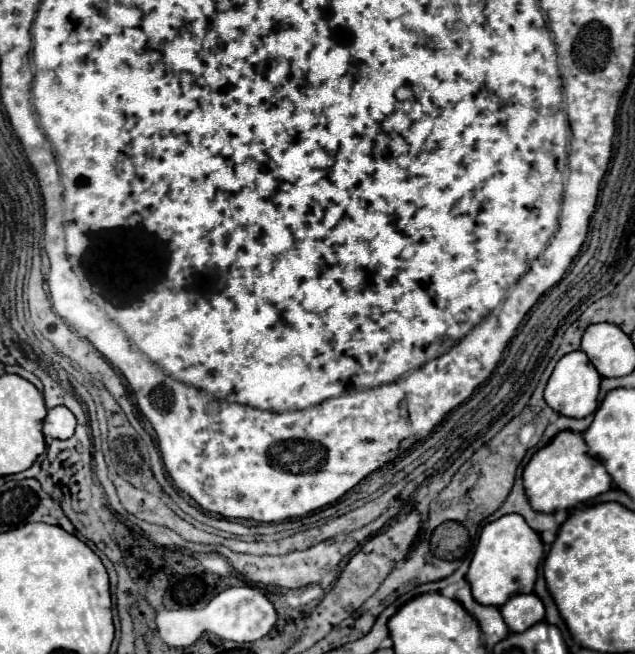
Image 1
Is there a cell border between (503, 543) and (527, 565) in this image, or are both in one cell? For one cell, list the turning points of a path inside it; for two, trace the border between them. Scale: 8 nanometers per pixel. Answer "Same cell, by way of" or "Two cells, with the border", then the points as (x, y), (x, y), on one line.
Same cell, by way of (514, 555)

